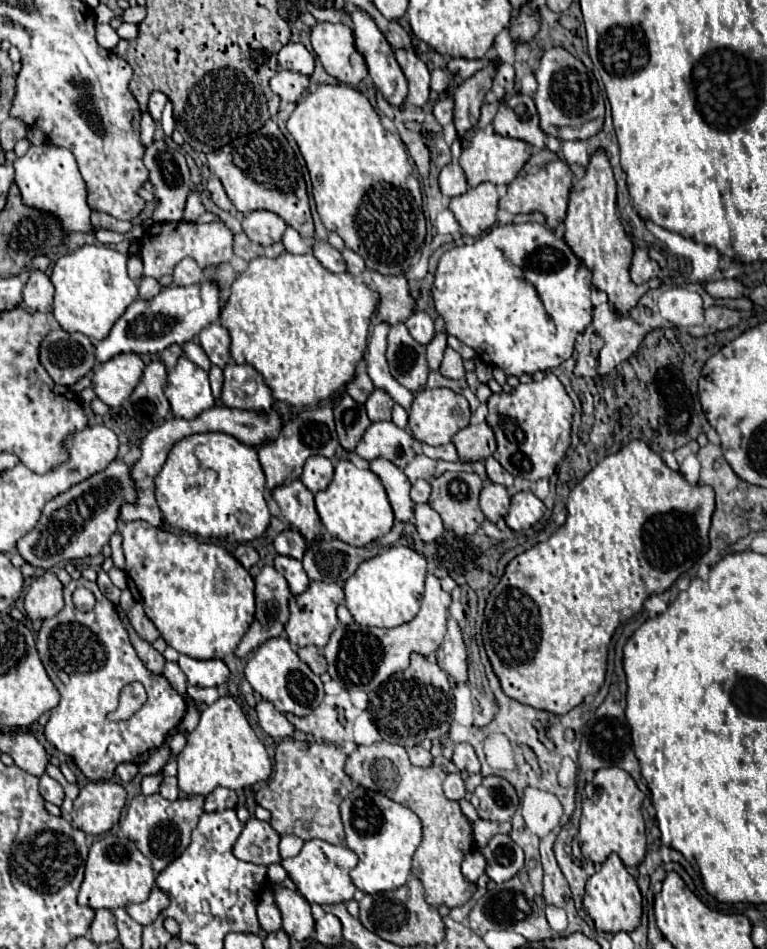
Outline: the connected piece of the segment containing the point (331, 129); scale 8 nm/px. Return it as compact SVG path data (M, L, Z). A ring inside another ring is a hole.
M322 85L310 93L292 111L288 131L296 139L306 161L314 187L312 195L324 227L338 233L348 249L360 253L372 271L382 275L404 273L410 257L424 243L426 219L422 213L420 185L412 165L408 163L402 139L388 135L370 101L346 85Z

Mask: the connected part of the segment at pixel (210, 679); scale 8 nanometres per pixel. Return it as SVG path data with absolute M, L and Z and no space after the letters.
M180 655L180 669L186 673L188 683L196 687L218 687L222 685L230 671L222 659L192 659L188 655Z

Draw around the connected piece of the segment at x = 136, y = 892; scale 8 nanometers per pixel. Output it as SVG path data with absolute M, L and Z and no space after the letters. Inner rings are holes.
M104 833L90 847L90 855L86 859L84 881L78 893L78 903L88 905L92 909L116 909L126 903L142 903L148 899L154 887L154 869L150 861L138 851L138 847L122 837L120 833Z

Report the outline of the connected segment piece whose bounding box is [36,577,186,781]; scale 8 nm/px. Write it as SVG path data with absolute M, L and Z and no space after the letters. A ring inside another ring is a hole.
M84 577L70 581L70 585L64 587L64 601L66 605L56 617L42 621L42 629L36 637L36 649L46 673L60 691L60 703L50 711L44 735L60 753L70 757L88 779L110 779L118 763L146 763L150 753L160 749L166 733L182 721L186 703L164 675L146 669L116 605L100 593L94 581ZM80 585L96 595L96 607L92 611L80 613L72 603L72 591ZM134 681L144 685L148 693L146 703L128 721L110 721L108 713L116 711L122 687Z

